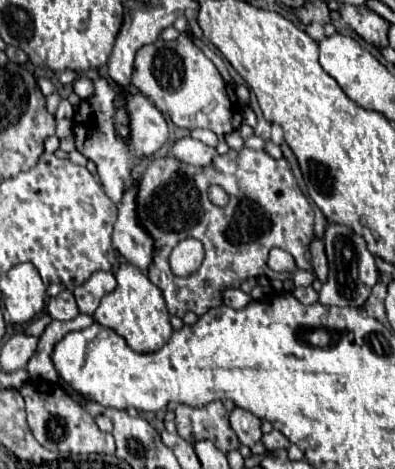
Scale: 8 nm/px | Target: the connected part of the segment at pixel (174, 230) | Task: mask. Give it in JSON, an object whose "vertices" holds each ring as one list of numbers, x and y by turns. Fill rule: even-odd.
{"vertices":[[243,147,239,151,229,149,227,155,217,155,209,167,199,169,199,171,189,169,185,163,177,161,175,157,153,159,153,163,147,167,147,171,139,183,137,215,139,215,139,223,155,239,155,257,153,257,153,265,149,267,147,275,151,279,151,283,161,289,167,309,175,317,185,317,185,313,189,313,189,311,193,311,197,317,201,317,203,313,207,313,207,309,219,307,223,303,223,297,221,297,223,289,239,287,249,277,265,275,269,279,289,279,291,273,281,275,281,273,273,273,267,267,267,255,269,255,271,247,289,251,297,263,297,269,305,269,305,271,311,269,309,245,313,239,313,207,301,193,285,157,273,159,265,151,255,151,249,147],[211,181,215,181,229,193,231,201,225,209,219,209,209,201,207,187,211,185],[183,237,199,239,205,247,205,259,203,259,203,265,199,267,199,271,195,271,187,277,175,277,173,271,169,269,169,253]]}

